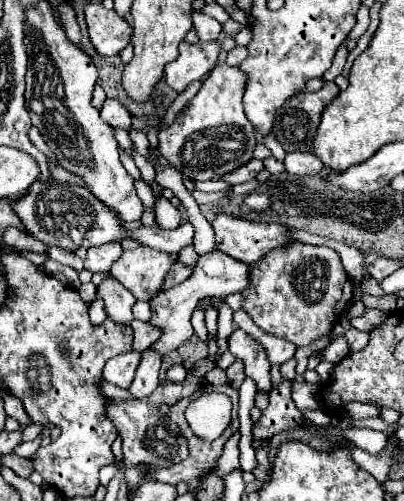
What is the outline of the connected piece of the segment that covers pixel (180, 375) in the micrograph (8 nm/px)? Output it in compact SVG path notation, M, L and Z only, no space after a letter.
M172 365L168 371L166 371L166 379L170 383L182 383L186 379L186 369L184 365Z

